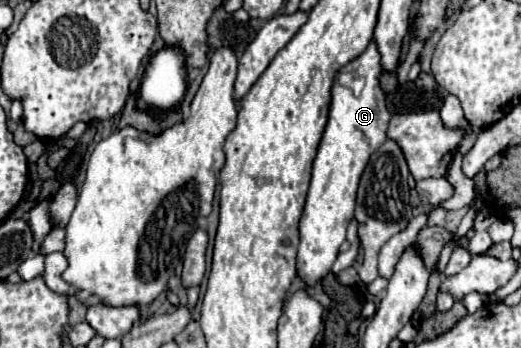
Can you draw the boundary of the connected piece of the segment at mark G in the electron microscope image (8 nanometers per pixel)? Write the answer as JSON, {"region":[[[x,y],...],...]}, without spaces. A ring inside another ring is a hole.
{"region":[[[370,40],[368,48],[358,58],[348,62],[344,68],[346,70],[356,68],[364,78],[354,78],[352,73],[341,70],[333,82],[328,124],[324,128],[318,154],[314,158],[312,182],[304,214],[300,218],[300,246],[296,266],[298,274],[308,284],[322,280],[336,260],[338,248],[346,240],[346,228],[354,216],[354,200],[360,176],[372,152],[386,140],[386,126],[390,120],[390,112],[386,108],[386,96],[380,88],[382,64],[376,42]]]}

